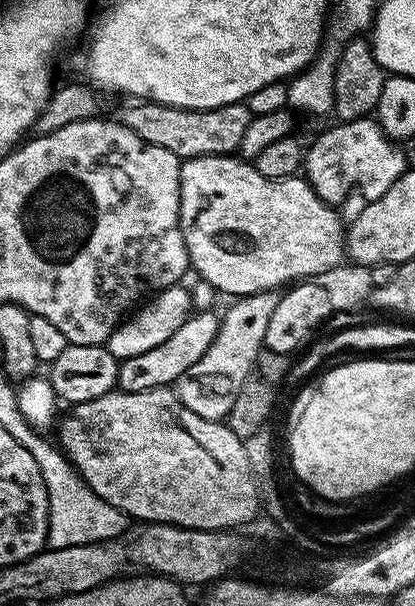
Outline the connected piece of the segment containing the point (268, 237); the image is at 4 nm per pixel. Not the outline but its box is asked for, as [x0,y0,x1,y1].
[178,153,346,298]

